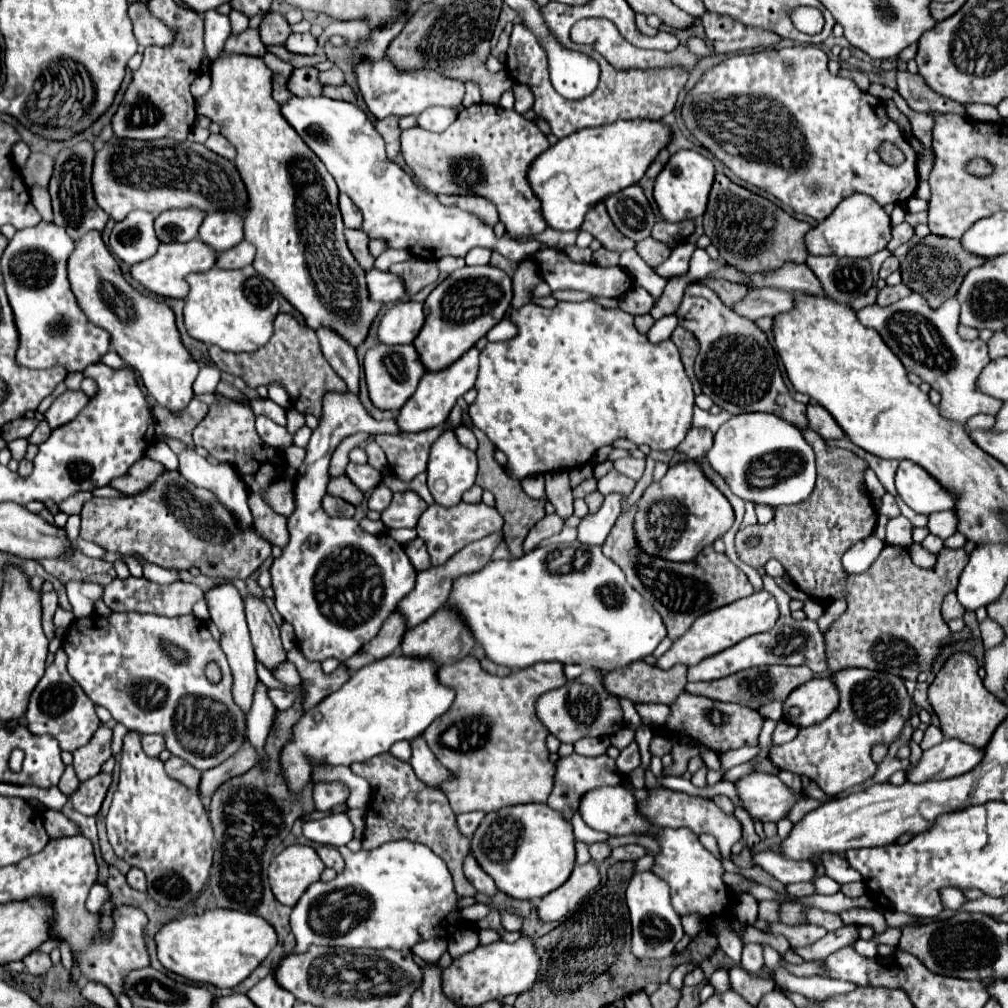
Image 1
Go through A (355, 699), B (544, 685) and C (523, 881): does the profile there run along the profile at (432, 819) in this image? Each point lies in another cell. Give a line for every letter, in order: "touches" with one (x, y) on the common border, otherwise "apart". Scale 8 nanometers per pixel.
A: touches (369, 758)
B: touches (448, 802)
C: touches (470, 845)

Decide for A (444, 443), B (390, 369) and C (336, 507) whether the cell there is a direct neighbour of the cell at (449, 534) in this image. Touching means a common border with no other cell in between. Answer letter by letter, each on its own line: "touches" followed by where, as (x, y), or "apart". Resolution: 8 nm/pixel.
A: touches (447, 507)
B: apart
C: apart

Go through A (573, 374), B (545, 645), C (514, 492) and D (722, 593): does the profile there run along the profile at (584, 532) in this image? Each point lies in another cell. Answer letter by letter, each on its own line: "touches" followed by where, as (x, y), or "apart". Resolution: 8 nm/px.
A: apart
B: touches (588, 544)
C: apart
D: touches (615, 522)

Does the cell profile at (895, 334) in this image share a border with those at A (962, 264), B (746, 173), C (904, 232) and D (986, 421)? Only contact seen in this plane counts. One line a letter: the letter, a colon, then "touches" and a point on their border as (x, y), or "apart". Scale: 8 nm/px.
A: touches (927, 300)
B: apart
C: apart
D: touches (979, 413)

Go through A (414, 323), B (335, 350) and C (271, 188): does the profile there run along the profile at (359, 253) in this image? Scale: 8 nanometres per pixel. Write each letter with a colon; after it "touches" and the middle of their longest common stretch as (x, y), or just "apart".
A: apart
B: apart
C: touches (351, 252)

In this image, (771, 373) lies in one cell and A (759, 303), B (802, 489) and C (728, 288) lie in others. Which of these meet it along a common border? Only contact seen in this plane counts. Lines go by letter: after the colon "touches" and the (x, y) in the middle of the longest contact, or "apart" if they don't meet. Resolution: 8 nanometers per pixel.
A: touches (741, 315)
B: touches (771, 413)
C: touches (715, 293)

